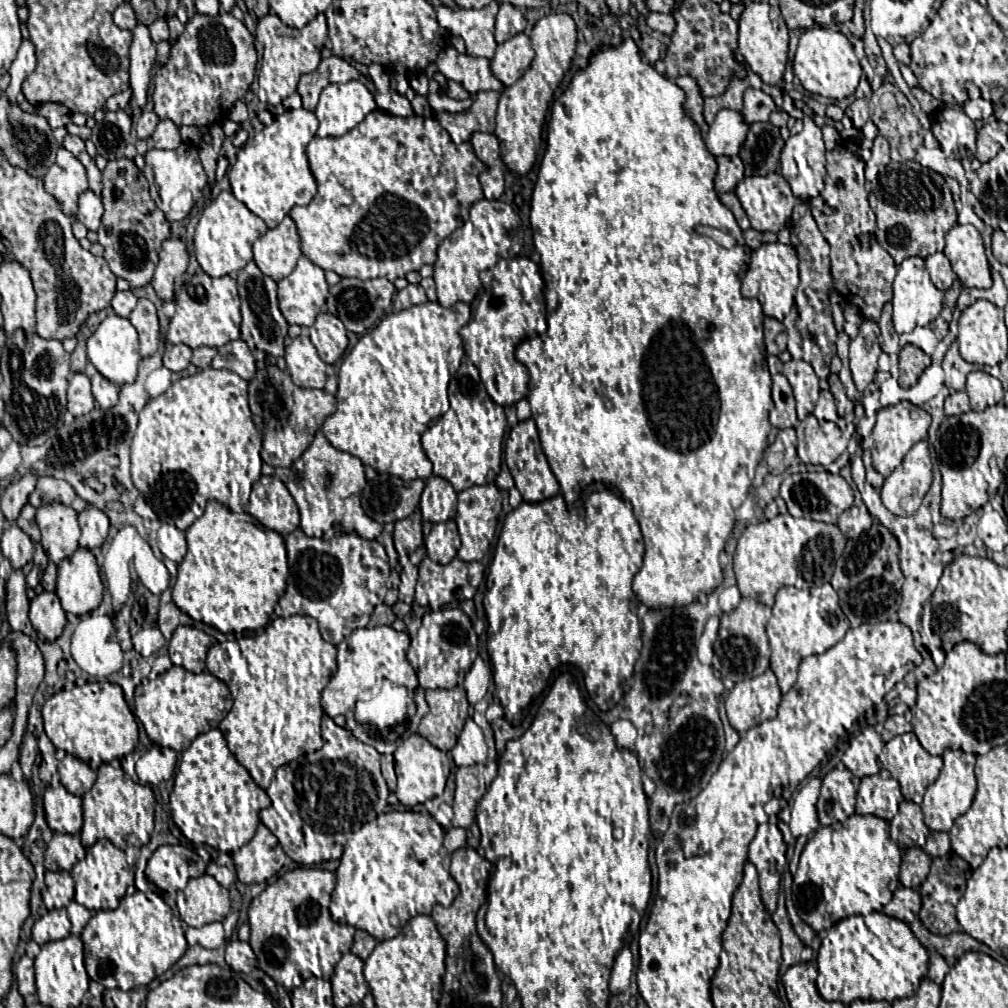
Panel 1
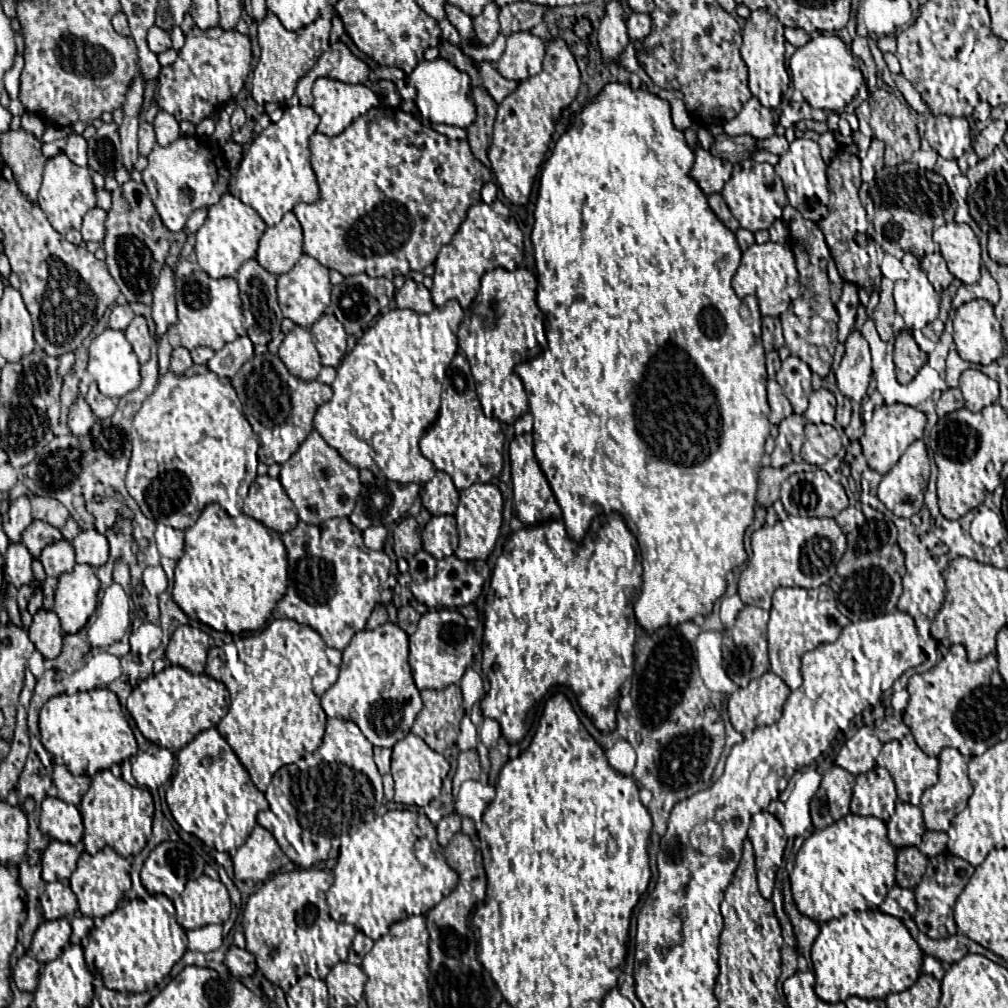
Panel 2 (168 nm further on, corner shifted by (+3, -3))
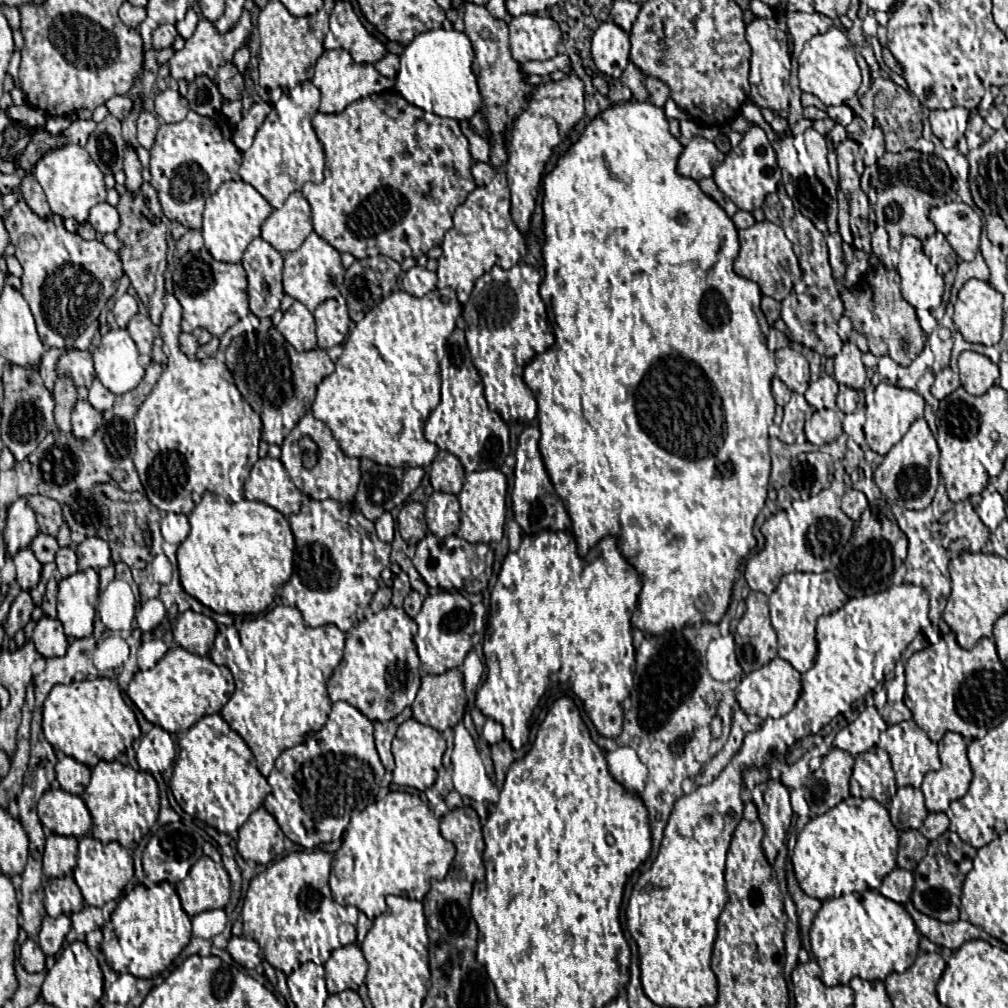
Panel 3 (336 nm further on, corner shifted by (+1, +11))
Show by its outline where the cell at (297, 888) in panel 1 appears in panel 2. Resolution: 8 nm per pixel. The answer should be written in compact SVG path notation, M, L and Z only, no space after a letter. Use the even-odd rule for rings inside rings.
M293 870L273 876L245 904L241 926L247 938L247 950L257 958L263 976L285 992L297 982L297 976L308 974L325 979L334 965L348 959L357 929L331 920L325 902L325 892L331 884L333 876L323 870Z

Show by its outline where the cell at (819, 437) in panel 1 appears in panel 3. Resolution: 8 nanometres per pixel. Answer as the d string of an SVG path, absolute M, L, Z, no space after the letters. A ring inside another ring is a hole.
M817 410L811 420L807 420L804 425L804 433L807 440L815 446L823 446L823 444L831 444L835 438L839 438L843 434L841 428L841 420L835 414L834 410Z

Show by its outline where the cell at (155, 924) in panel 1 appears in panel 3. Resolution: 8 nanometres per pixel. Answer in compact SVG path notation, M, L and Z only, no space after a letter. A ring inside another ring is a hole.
M167 881L157 883L151 888L137 884L127 892L111 920L103 928L101 950L107 958L107 964L117 972L129 972L135 978L155 978L171 966L179 952L191 940L191 919L183 910L175 886Z

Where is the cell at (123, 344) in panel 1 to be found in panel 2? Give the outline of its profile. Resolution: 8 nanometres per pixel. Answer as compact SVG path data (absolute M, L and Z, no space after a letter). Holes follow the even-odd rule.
M105 328L97 338L93 338L93 342L89 346L89 366L87 366L87 370L95 378L99 390L105 396L111 396L111 398L125 396L127 392L135 390L139 386L139 382L141 382L139 360L137 360L135 352L133 352L133 346L125 338L123 330Z

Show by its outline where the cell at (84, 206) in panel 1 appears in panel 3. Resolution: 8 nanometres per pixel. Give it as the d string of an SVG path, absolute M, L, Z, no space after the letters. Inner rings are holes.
M103 202L103 204L97 204L97 206L91 208L89 224L99 234L109 234L109 232L115 232L119 228L119 214L117 214L117 210L113 206Z

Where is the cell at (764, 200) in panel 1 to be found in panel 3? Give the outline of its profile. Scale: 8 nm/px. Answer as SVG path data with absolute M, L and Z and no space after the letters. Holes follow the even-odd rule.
M751 124L749 130L743 132L743 140L739 142L739 146L727 152L723 164L715 168L713 180L719 186L719 190L737 204L739 210L747 210L747 212L761 208L765 196L777 192L777 184L781 180L781 168L777 166L775 150L767 140L767 134L757 124Z

